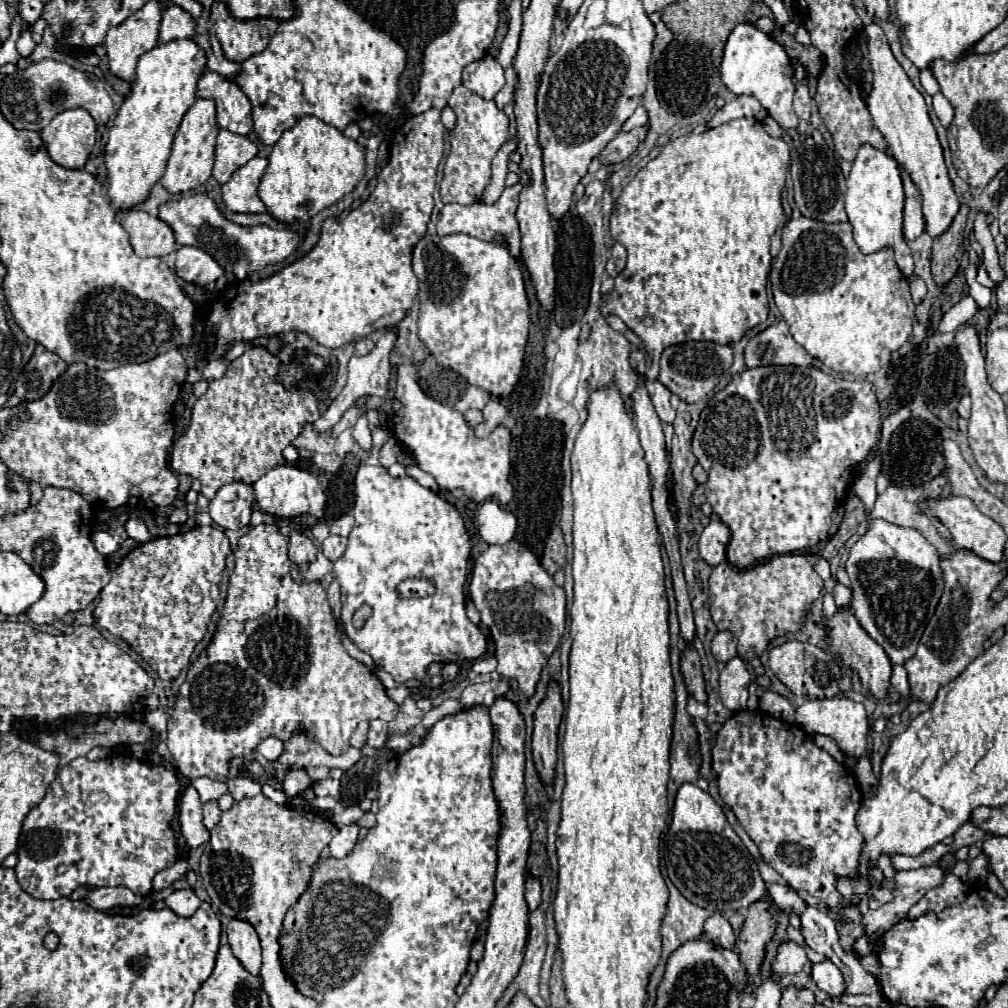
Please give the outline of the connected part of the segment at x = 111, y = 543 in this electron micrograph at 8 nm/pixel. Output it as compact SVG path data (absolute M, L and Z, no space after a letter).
M98 531L98 533L94 533L92 541L94 541L96 549L98 549L102 555L110 555L110 553L114 553L114 551L118 549L118 543L112 539L112 535L110 535L108 531Z

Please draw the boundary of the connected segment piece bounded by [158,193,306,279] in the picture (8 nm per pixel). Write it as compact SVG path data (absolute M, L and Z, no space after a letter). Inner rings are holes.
M196 193L192 197L182 197L178 201L164 203L160 207L158 217L174 229L178 245L192 245L204 249L206 253L212 253L212 257L216 257L216 263L224 271L232 271L238 279L246 279L250 273L260 271L266 265L284 261L296 251L296 247L302 243L306 235L306 229L294 231L294 229L272 229L268 225L256 225L256 227L236 225L224 219L216 203L204 193Z

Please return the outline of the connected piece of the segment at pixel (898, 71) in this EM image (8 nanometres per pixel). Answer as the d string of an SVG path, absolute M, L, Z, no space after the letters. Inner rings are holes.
M870 23L864 27L864 33L868 37L870 67L874 73L872 91L866 99L866 107L874 119L874 125L878 127L878 131L884 135L888 143L888 153L910 175L910 179L914 181L914 185L918 187L922 195L922 213L926 221L926 233L930 237L938 237L950 227L952 219L956 217L960 209L958 197L954 193L954 187L952 187L952 181L948 177L948 169L944 163L942 145L928 117L928 107L922 93L912 85L910 77L892 55L888 39L882 33L882 29L876 23Z

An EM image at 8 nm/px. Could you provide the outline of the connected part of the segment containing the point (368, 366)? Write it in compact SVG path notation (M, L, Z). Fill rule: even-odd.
M388 327L388 331L384 333L384 337L376 343L376 347L366 355L366 357L352 357L350 359L350 365L348 365L348 381L344 385L344 389L340 391L340 395L330 403L330 407L324 411L324 415L320 415L316 421L314 421L314 431L318 433L324 433L324 431L330 431L338 421L340 417L364 395L380 395L384 397L386 391L388 391L388 379L390 379L390 351L394 347L394 341L396 341L396 333L392 331L394 327Z

